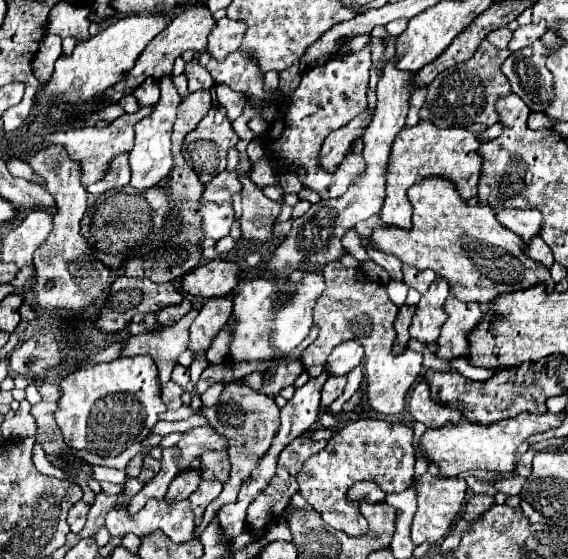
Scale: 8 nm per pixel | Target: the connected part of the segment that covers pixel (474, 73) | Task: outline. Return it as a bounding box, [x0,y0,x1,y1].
[420,40,512,128]

